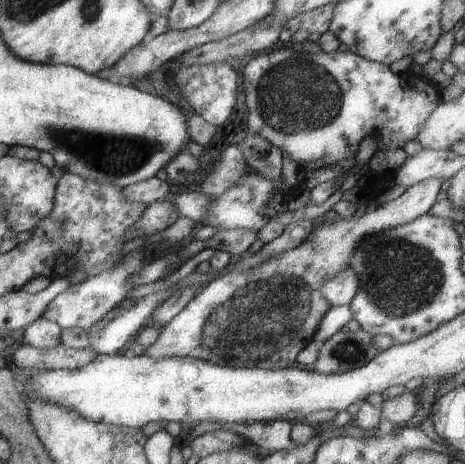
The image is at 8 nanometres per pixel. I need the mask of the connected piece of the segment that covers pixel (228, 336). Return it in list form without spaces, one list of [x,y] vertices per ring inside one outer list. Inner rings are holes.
[[[441,177],[422,180],[410,186],[398,199],[379,205],[375,211],[367,212],[361,217],[350,220],[341,218],[332,222],[327,219],[318,221],[310,231],[310,237],[298,247],[275,254],[272,259],[266,259],[260,267],[252,267],[248,271],[230,270],[220,274],[205,284],[174,319],[160,327],[158,341],[146,347],[144,354],[152,359],[190,356],[218,365],[240,368],[276,370],[295,365],[297,355],[307,344],[314,341],[322,318],[330,311],[330,303],[320,293],[324,279],[350,267],[350,257],[366,235],[376,235],[380,231],[406,225],[428,213],[438,199],[443,182]]]

